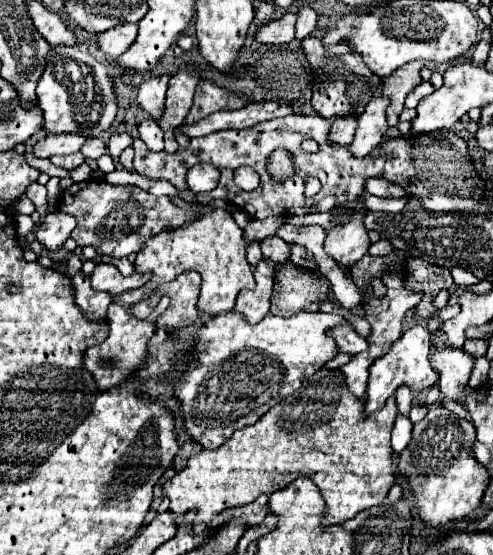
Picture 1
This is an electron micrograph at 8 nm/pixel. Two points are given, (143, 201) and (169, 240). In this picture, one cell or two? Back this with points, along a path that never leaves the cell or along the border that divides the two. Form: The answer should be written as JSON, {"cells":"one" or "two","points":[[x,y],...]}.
{"cells":"two","points":[[137,254],[139,250],[143,249],[148,239],[158,236],[164,231],[179,229],[183,224],[198,220],[201,214]]}

